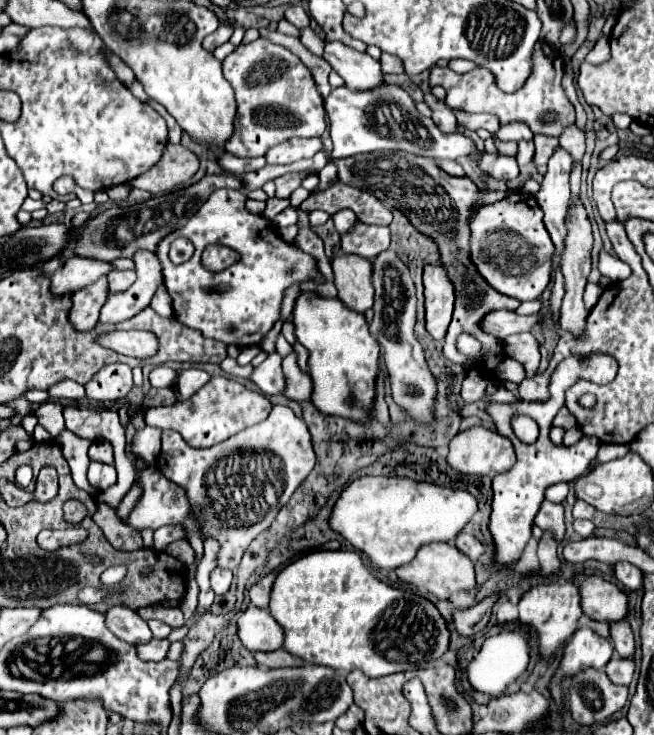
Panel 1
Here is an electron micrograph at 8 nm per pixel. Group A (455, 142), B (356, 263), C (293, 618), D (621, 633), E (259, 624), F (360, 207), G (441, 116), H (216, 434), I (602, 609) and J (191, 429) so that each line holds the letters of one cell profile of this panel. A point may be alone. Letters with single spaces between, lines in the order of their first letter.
A
B
C
D
E
F
G
H J
I

